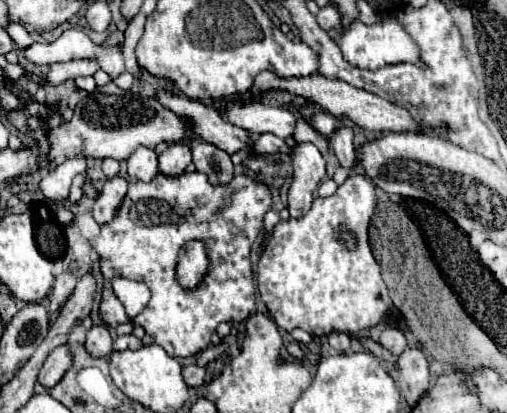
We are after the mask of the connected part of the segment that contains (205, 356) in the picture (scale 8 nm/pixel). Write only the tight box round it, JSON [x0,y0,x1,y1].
[196,343,228,367]

